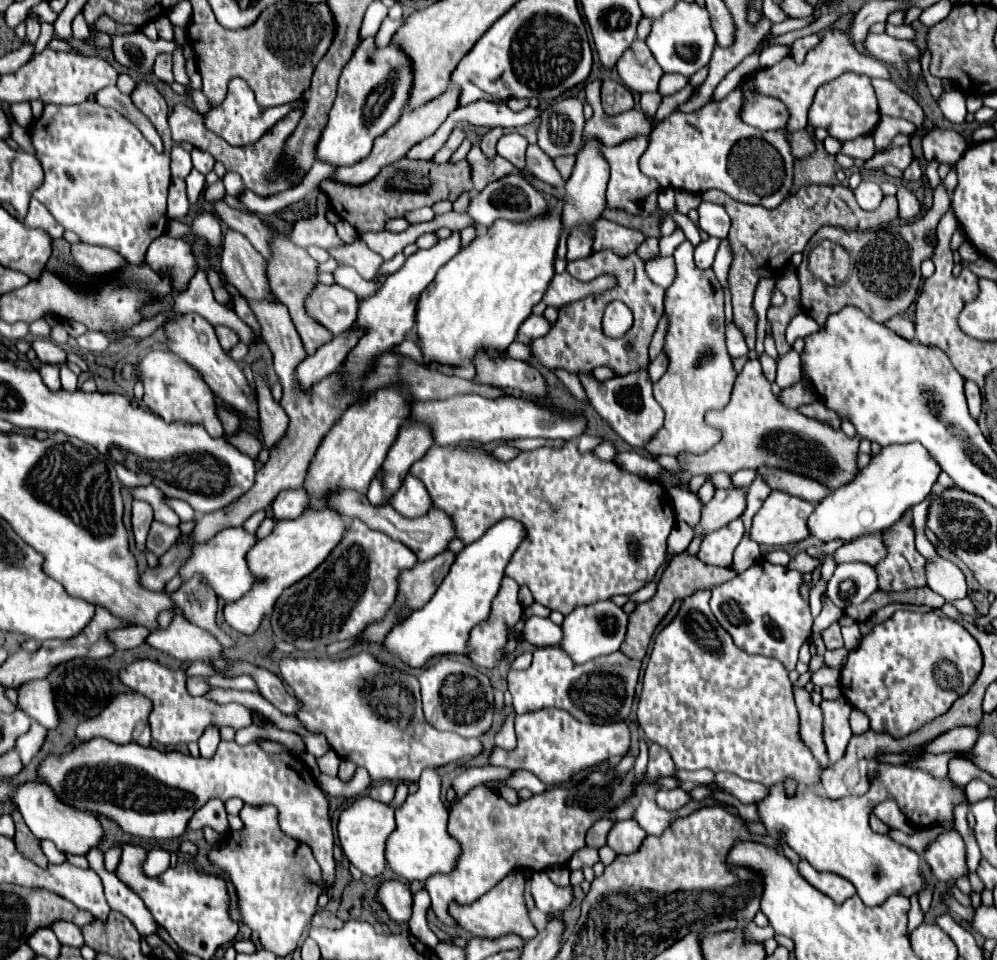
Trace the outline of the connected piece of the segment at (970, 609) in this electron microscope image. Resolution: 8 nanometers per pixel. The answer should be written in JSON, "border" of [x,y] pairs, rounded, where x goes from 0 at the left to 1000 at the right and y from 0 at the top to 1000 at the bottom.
{"border":[[[971,622],[954,627],[954,629],[964,639],[971,640],[977,644],[981,642],[977,630]]]}

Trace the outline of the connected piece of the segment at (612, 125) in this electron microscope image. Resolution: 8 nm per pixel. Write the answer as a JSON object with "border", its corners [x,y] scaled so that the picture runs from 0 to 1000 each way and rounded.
{"border":[[[602,83],[590,85],[588,90],[588,102],[592,106],[592,110],[596,113],[596,121],[592,125],[588,125],[586,129],[586,146],[584,146],[584,154],[588,152],[588,146],[598,144],[604,152],[618,152],[622,148],[626,148],[626,144],[636,144],[640,140],[648,140],[652,135],[652,123],[646,117],[626,117],[620,121],[610,121],[606,119],[604,110],[602,110]]]}

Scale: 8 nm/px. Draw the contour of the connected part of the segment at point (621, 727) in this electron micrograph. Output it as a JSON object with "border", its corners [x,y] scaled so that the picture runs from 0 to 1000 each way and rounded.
{"border":[[[544,738],[538,742],[528,742],[518,746],[518,769],[520,777],[514,783],[493,783],[493,798],[510,798],[514,802],[530,802],[538,806],[548,819],[570,813],[576,804],[602,796],[612,788],[628,788],[632,779],[632,760],[628,752],[614,754],[584,754],[576,750],[568,740]]]}

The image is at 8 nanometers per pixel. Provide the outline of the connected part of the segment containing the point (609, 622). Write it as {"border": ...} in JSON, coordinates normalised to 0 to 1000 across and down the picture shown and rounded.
{"border":[[[610,625],[592,629],[592,631],[580,631],[564,648],[564,656],[566,656],[564,675],[572,681],[572,685],[578,692],[586,692],[590,688],[618,679],[622,675],[622,671],[626,669],[628,652],[630,652],[630,640],[622,631],[618,631]]]}

